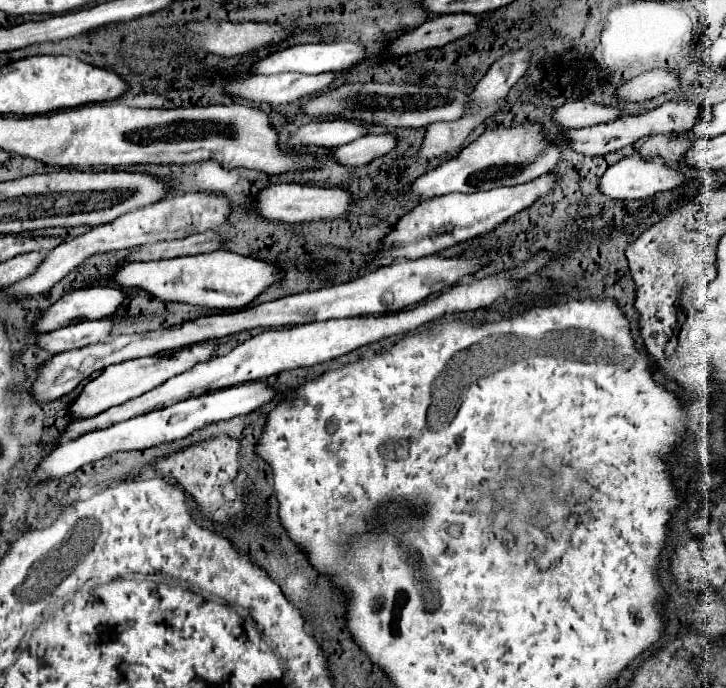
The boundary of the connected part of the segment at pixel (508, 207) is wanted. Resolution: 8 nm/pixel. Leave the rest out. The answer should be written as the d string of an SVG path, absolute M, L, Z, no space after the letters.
M549 172L545 176L539 176L537 180L531 180L527 184L519 184L519 186L493 188L493 190L475 192L475 194L445 194L441 198L425 200L397 222L393 232L385 238L385 246L377 254L375 264L389 266L399 258L407 258L407 260L425 258L425 256L431 256L457 242L485 234L489 230L493 230L497 224L511 218L513 214L529 208L529 204L533 204L533 200L539 200L541 196L545 196L545 192L549 192L549 188L553 188L553 180L557 180L557 174Z

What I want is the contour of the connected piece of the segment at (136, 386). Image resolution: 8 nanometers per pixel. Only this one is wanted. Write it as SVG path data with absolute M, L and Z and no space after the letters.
M193 344L185 350L179 350L175 354L169 354L169 356L147 356L147 358L135 358L135 360L127 360L127 362L119 362L119 364L113 364L105 370L101 370L101 374L93 380L89 380L85 384L85 388L81 390L81 394L69 404L67 408L67 416L71 420L77 420L77 418L91 418L91 416L97 416L99 412L105 412L107 408L111 406L117 406L117 404L123 404L131 398L137 398L145 392L149 392L151 388L163 384L165 380L189 370L191 366L195 366L197 362L205 362L213 356L213 350L215 346L211 344Z

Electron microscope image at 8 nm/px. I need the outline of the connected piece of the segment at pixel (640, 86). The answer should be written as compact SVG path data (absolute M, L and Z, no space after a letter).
M659 68L659 70L651 70L651 72L645 72L645 74L629 80L627 84L623 84L619 88L617 94L631 102L645 102L645 100L651 100L669 90L677 90L679 86L683 86L683 82L677 74Z

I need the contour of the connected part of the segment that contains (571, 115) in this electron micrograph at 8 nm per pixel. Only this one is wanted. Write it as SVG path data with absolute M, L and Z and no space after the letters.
M593 102L563 104L555 112L555 120L563 128L587 128L593 124L607 124L609 120L617 120L617 116L625 116L625 110Z

